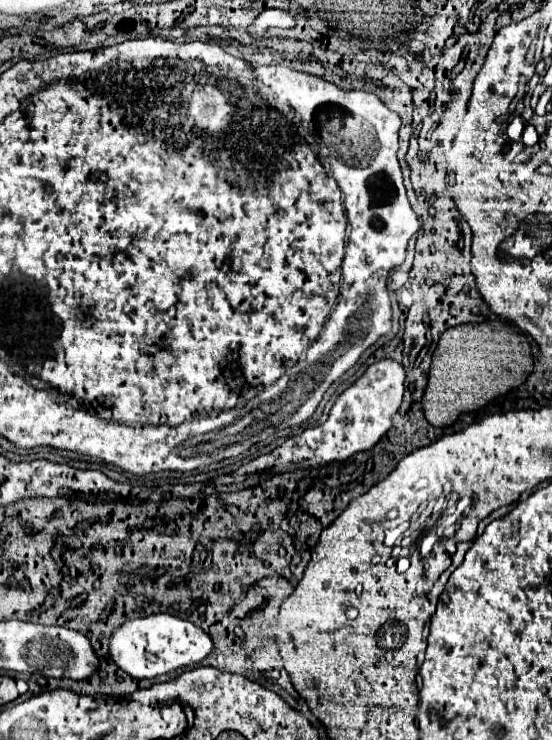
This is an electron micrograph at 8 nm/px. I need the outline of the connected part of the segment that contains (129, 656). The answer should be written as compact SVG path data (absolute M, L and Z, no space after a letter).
M167 613L149 615L143 619L125 621L109 639L109 655L119 669L135 679L153 679L179 667L199 663L213 649L213 641L207 633L195 627L191 621L177 619Z

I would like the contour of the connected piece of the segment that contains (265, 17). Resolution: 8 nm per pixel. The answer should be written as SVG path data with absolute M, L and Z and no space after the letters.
M265 9L253 23L251 27L251 35L255 39L261 39L263 37L263 31L265 29L271 29L271 27L283 27L283 29L291 29L295 27L295 17L287 11L279 11L279 9Z

